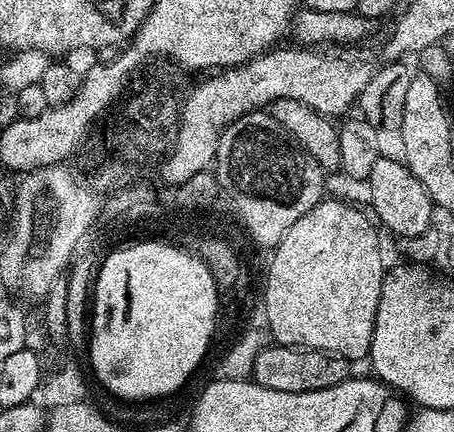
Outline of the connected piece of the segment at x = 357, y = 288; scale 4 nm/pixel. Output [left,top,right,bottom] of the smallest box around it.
[265,200,387,360]

